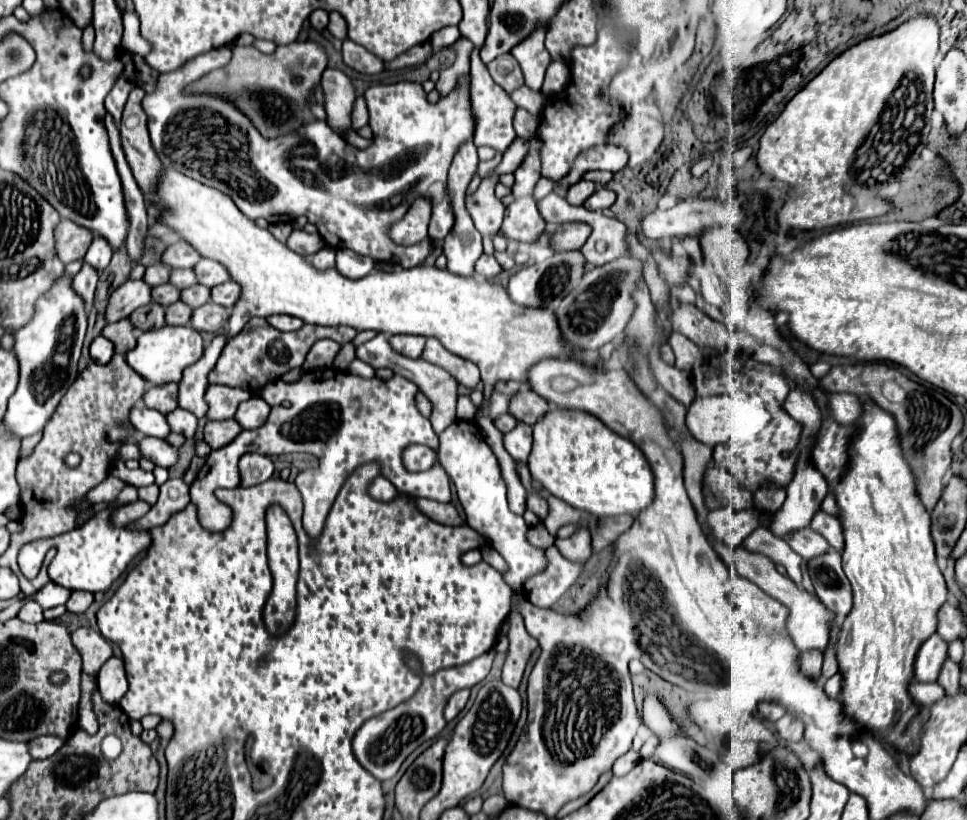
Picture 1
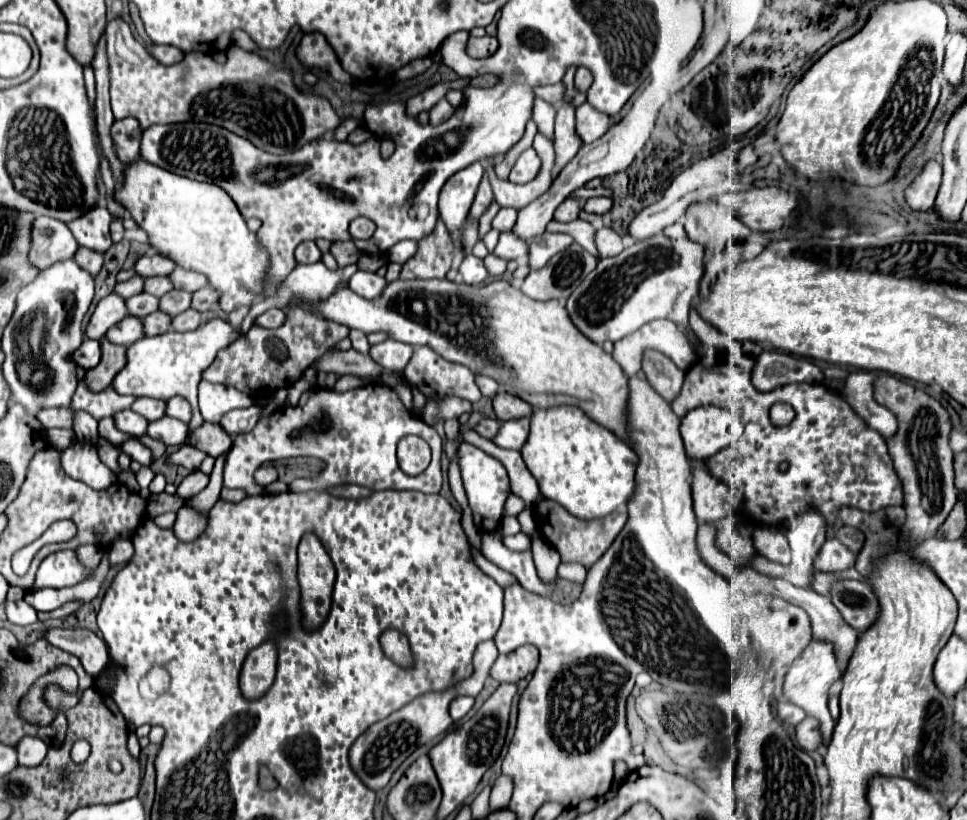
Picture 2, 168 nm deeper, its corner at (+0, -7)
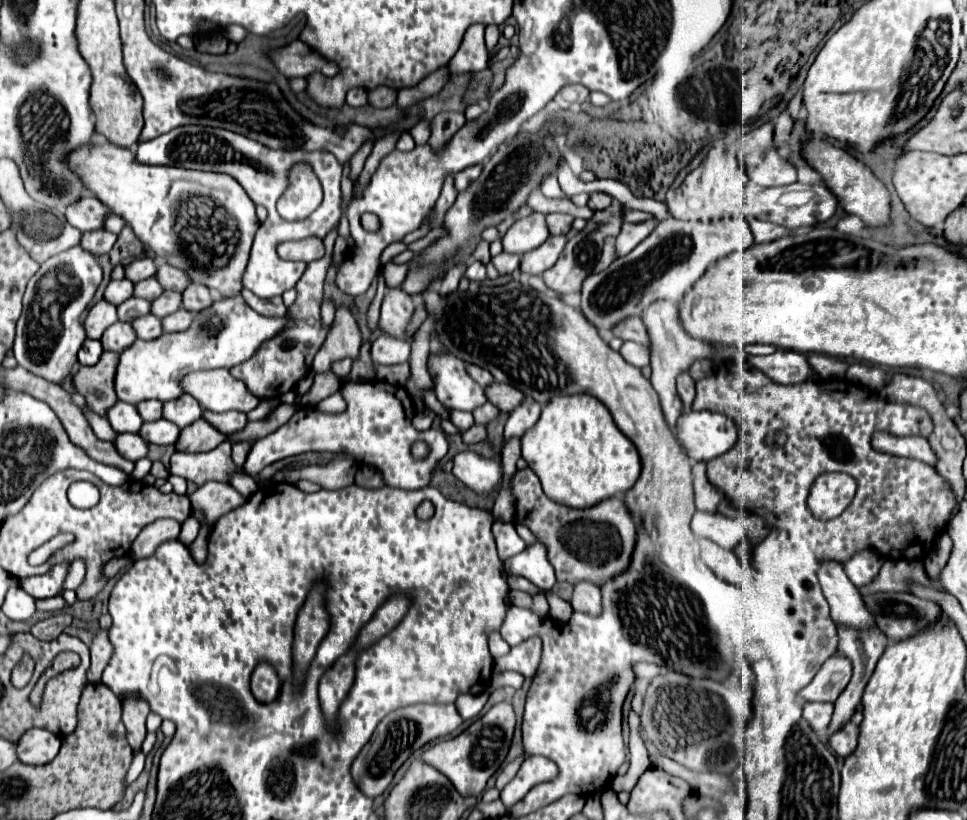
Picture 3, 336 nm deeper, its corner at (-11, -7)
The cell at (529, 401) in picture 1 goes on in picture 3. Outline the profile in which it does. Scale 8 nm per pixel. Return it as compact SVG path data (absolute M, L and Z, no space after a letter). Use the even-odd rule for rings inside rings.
M492 382L490 386L484 388L488 400L492 404L496 404L496 408L500 408L502 412L512 412L522 400L524 400L524 394L508 384L500 384L500 382Z

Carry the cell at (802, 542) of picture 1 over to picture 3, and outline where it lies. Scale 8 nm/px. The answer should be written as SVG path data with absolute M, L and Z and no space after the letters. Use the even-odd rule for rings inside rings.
M866 548L844 564L844 572L854 582L854 586L866 586L878 576L882 564L884 564L884 558L876 550Z

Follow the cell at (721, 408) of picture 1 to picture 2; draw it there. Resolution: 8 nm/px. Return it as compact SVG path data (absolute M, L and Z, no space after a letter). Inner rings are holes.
M699 406L687 412L681 420L681 438L691 460L707 460L727 448L731 440L725 440L725 408Z

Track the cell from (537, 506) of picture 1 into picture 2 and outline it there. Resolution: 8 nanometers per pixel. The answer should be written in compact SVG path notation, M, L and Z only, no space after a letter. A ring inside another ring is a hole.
M511 494L509 498L507 498L507 504L505 504L505 514L509 516L517 516L519 512L523 512L525 510L525 504L523 504L523 500L519 498L519 496L515 496L515 494Z

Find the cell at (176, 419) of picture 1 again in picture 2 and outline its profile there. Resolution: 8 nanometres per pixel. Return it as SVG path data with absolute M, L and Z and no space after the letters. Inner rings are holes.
M163 416L161 420L155 420L149 424L147 434L155 440L165 442L167 446L183 446L187 442L189 428L181 420L173 420L171 416Z

